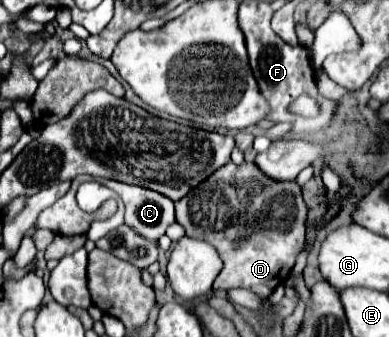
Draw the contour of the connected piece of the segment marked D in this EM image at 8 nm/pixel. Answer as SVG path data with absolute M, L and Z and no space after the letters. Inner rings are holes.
M227 163L219 171L215 171L209 179L205 179L199 187L189 191L181 201L175 203L177 211L177 223L185 227L187 237L201 239L213 245L223 261L223 269L219 277L213 283L215 291L225 291L231 287L243 287L259 295L261 299L267 299L273 289L291 275L291 269L295 267L297 255L305 247L305 217L307 207L301 197L301 187L295 181L277 183L265 177L255 163Z

